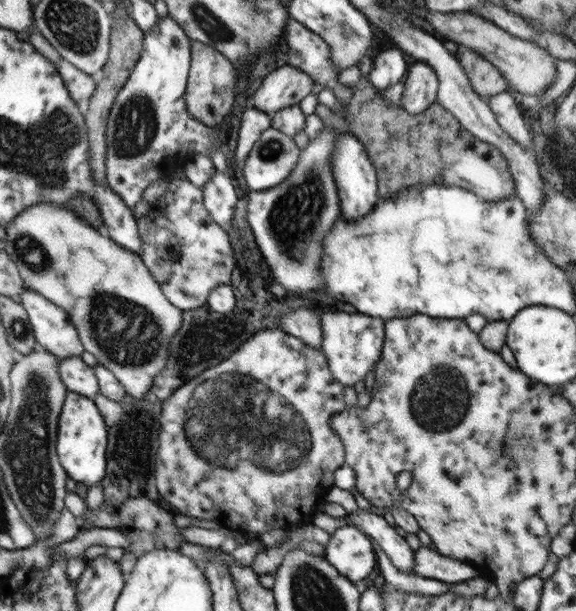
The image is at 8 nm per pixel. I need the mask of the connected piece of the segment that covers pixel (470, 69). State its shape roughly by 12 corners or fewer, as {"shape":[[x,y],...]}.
{"shape":[[465,46],[456,57],[477,94],[487,98],[508,82],[491,61]]}

